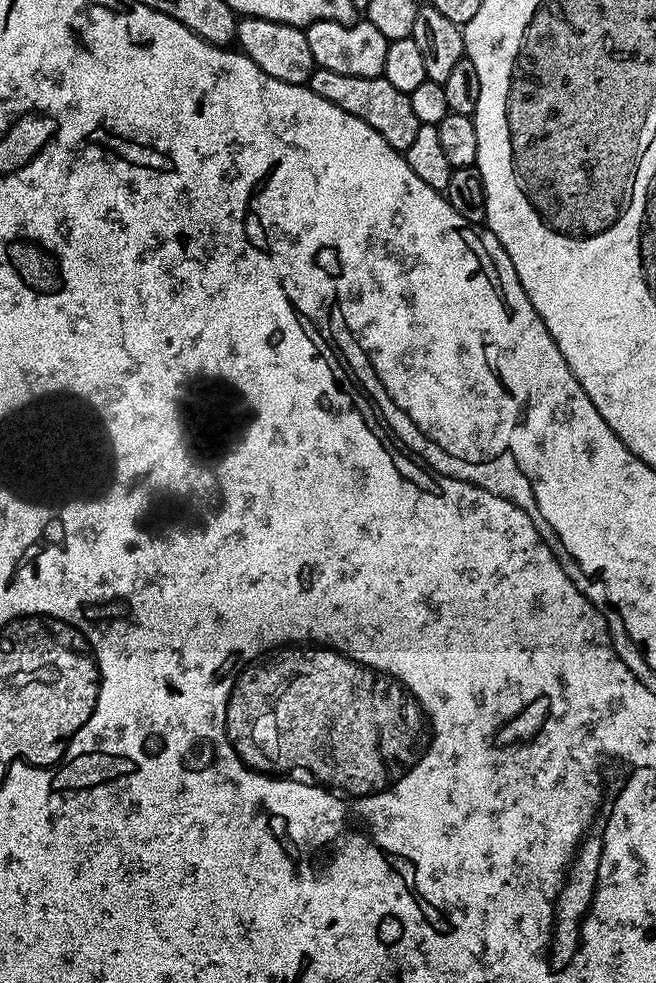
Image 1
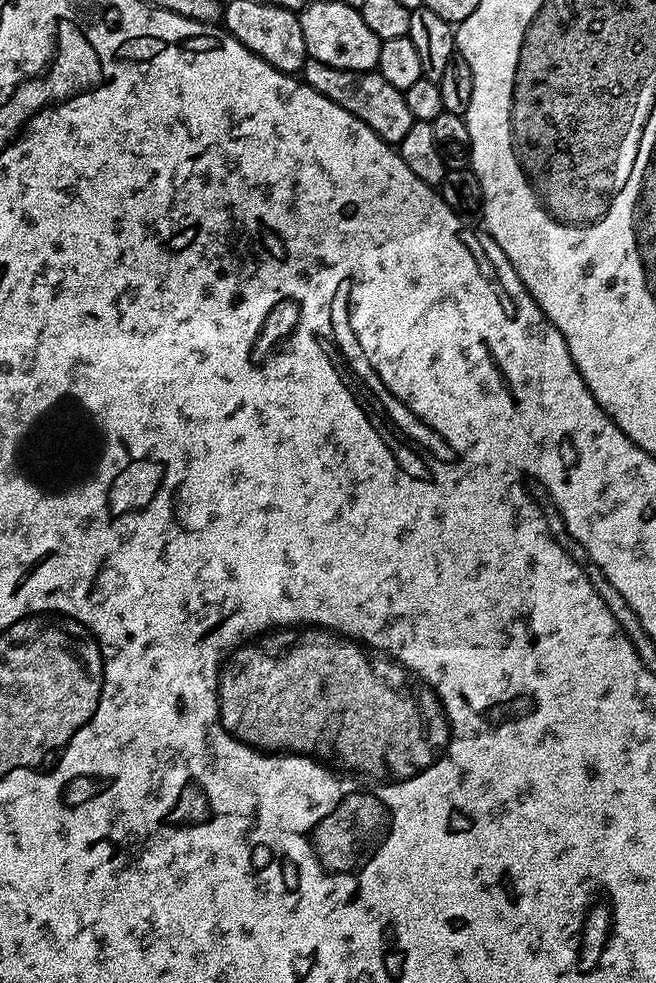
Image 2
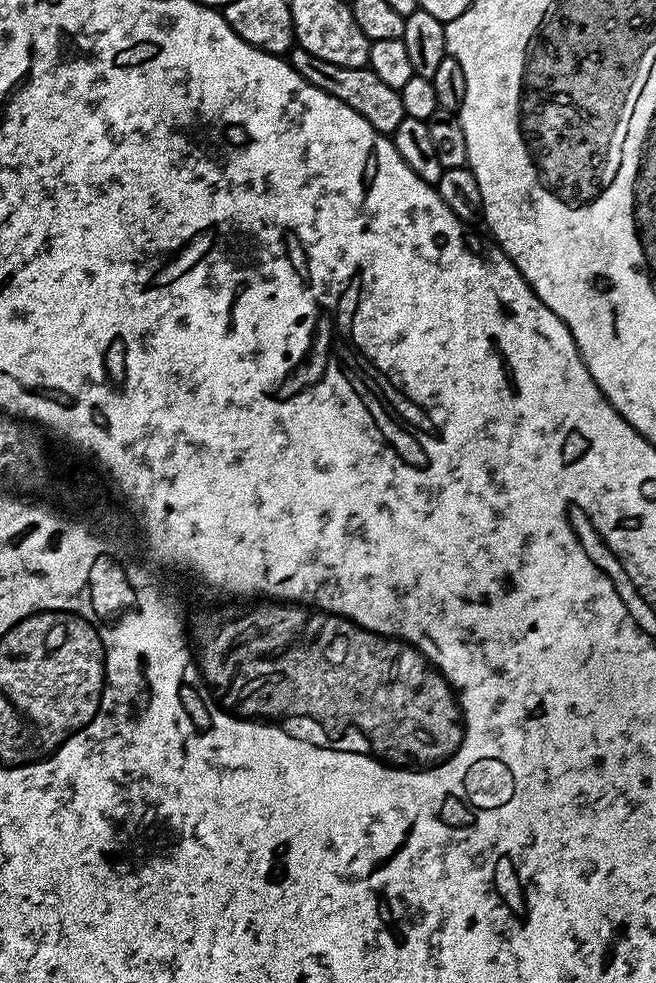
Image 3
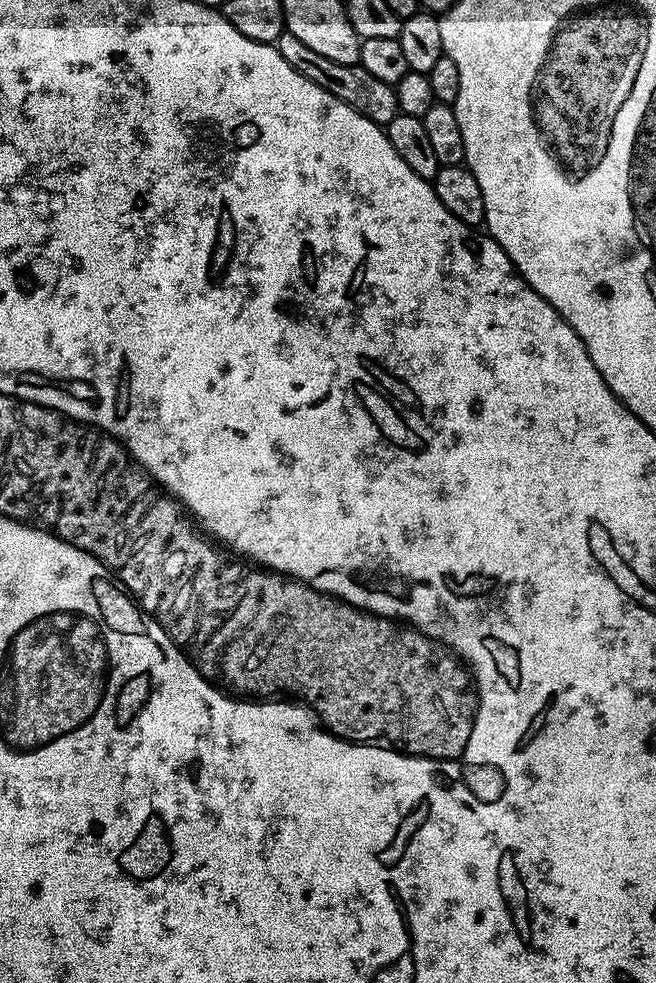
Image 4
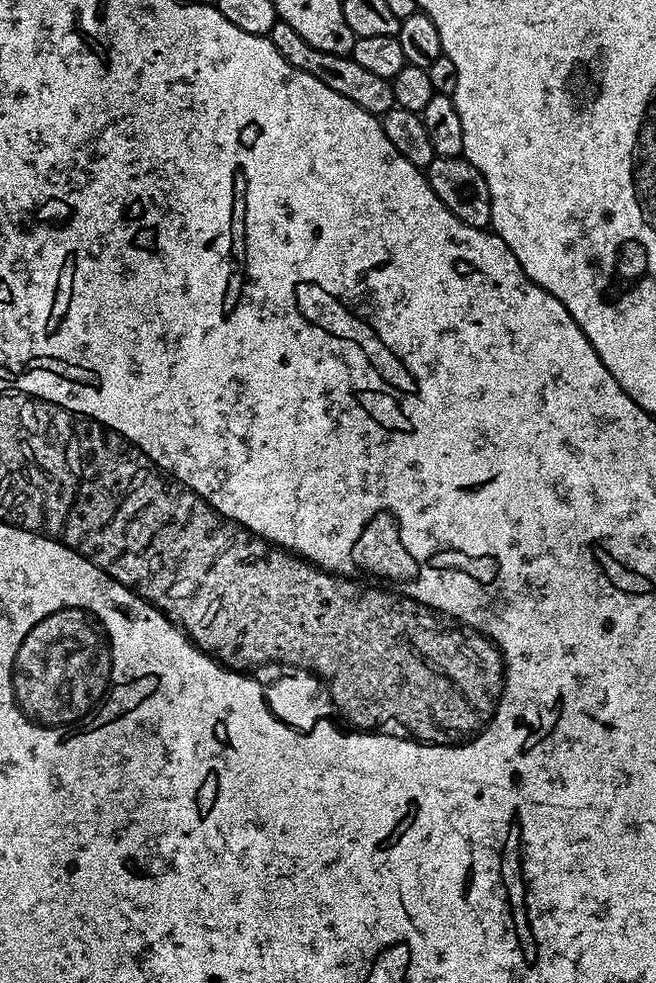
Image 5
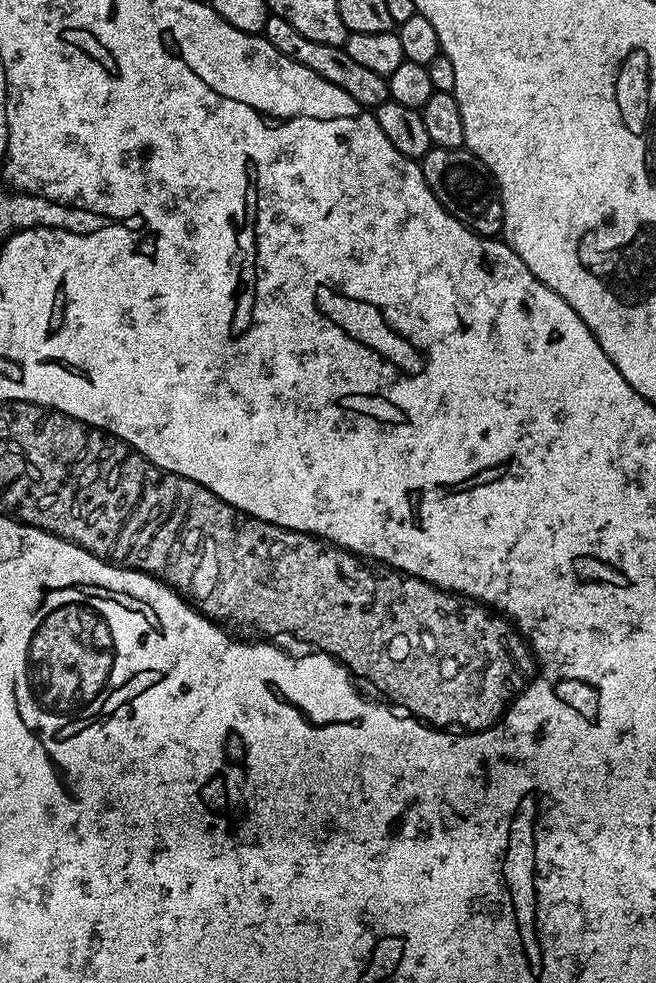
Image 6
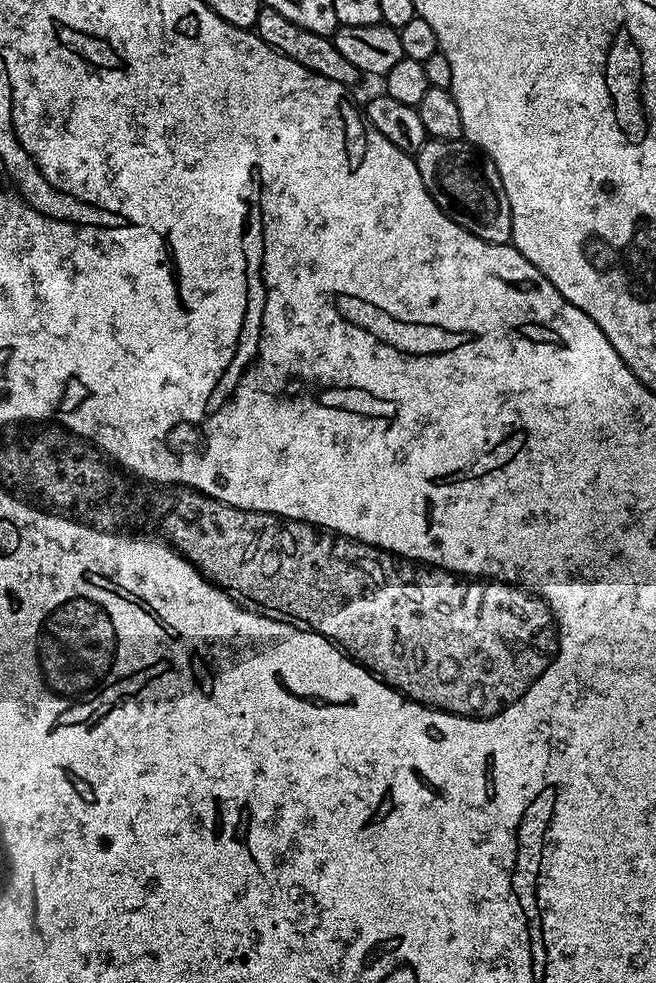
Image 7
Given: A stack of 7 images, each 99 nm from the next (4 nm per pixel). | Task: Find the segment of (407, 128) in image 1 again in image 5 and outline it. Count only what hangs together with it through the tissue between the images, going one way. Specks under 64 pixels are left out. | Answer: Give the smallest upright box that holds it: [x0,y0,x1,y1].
[270,19,396,118]

